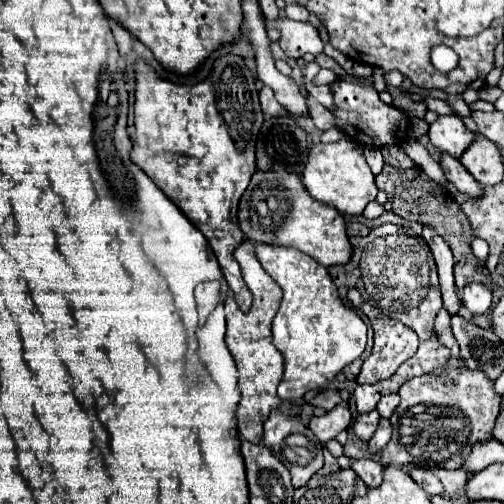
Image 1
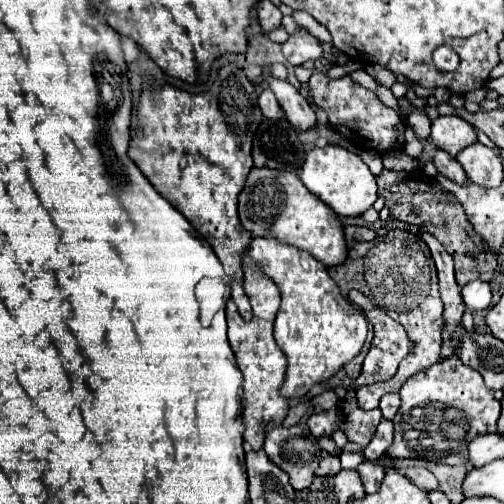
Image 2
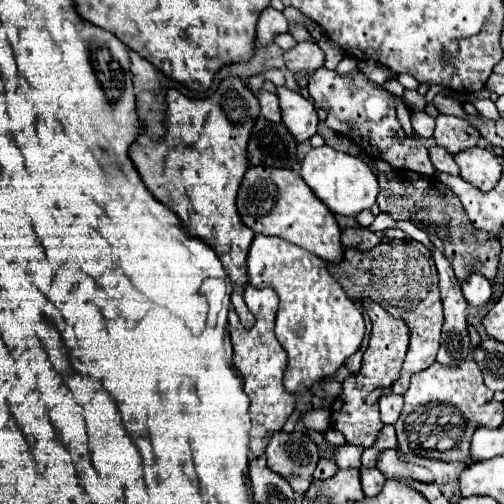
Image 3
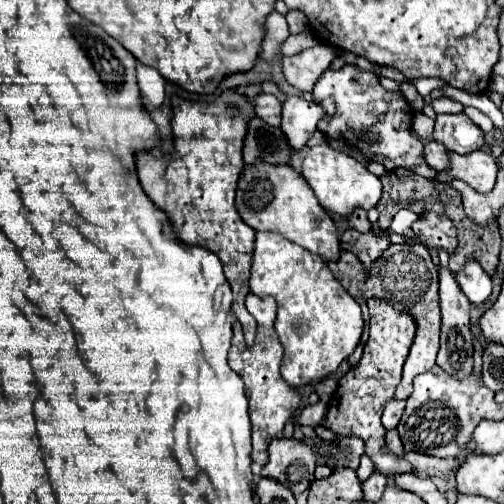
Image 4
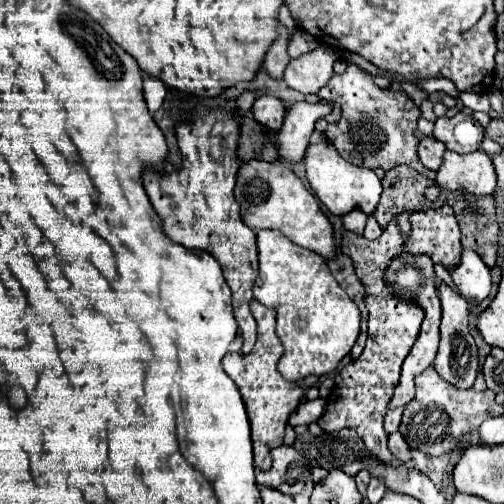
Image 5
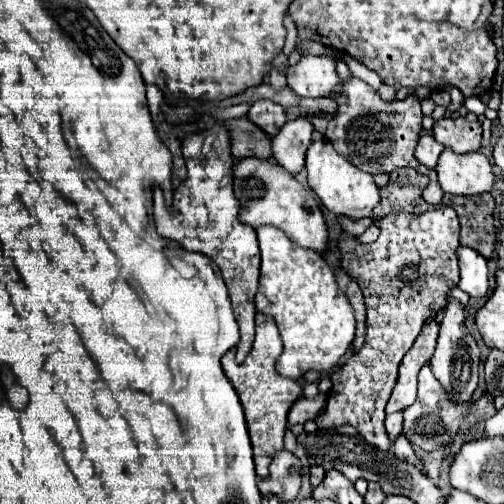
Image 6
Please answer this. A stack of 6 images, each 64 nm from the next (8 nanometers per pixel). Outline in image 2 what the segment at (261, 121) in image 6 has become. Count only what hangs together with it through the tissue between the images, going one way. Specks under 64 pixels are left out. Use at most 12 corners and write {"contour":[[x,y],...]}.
{"contour":[[272,90],[258,96],[262,114],[272,120],[284,118],[284,112]]}

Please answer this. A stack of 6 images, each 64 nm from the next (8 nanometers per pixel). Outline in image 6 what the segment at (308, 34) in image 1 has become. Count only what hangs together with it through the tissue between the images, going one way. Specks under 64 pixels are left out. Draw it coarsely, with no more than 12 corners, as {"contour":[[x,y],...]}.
{"contour":[[306,54],[288,68],[288,86],[304,98],[340,92],[336,60]]}

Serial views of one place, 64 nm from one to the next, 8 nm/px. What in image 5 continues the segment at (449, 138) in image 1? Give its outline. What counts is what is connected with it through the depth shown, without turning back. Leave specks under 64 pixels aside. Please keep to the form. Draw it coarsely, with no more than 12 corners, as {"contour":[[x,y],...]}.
{"contour":[[458,112],[436,120],[434,138],[448,150],[480,148],[484,128]]}

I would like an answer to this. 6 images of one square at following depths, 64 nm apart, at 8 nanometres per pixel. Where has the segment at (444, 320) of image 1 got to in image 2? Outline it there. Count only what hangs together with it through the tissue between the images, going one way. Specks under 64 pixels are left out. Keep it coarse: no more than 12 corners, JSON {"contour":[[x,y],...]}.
{"contour":[[460,358],[400,390],[390,458],[464,464],[500,402]]}

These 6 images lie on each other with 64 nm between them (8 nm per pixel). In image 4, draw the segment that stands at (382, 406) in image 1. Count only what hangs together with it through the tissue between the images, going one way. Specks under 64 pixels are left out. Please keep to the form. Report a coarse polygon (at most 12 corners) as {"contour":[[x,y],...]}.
{"contour":[[390,400],[382,414],[382,424],[386,430],[398,426],[404,400]]}

